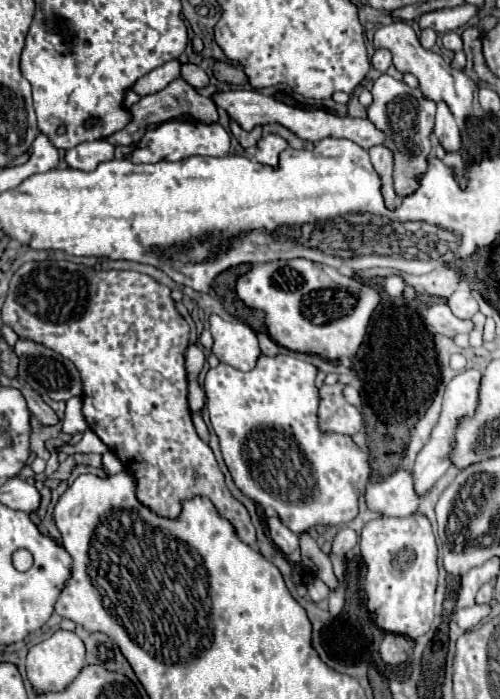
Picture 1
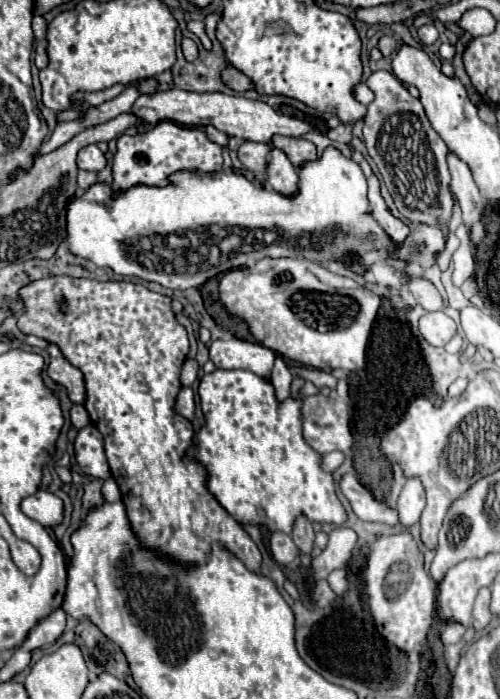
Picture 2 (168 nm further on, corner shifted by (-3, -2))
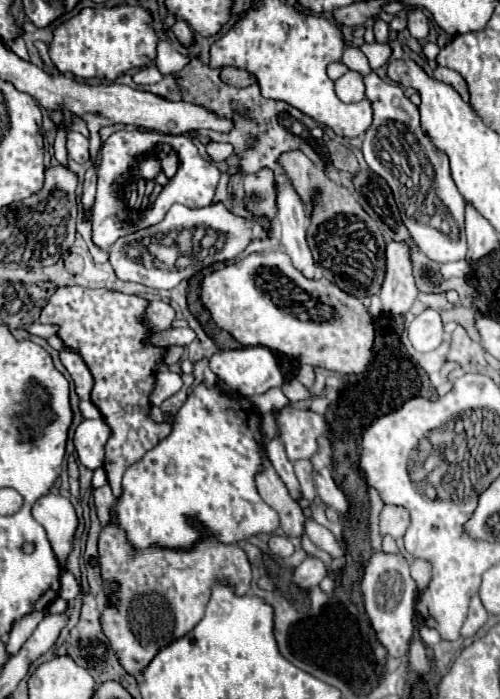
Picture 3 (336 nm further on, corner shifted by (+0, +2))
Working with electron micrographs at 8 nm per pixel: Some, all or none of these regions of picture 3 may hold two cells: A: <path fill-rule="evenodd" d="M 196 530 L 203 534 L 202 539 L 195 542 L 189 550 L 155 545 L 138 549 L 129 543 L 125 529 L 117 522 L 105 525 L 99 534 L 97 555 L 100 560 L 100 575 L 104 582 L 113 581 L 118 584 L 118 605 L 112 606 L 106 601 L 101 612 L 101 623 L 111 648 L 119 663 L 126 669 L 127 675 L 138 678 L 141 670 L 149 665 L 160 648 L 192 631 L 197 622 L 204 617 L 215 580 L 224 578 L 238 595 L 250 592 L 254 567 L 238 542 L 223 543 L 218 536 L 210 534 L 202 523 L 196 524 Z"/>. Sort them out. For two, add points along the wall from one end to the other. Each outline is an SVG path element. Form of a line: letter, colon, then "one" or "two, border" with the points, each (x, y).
A: one

